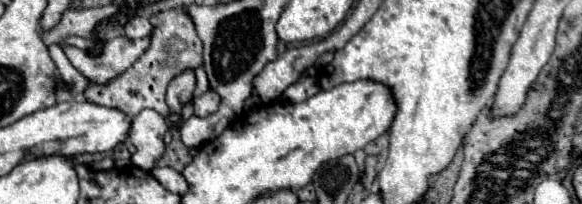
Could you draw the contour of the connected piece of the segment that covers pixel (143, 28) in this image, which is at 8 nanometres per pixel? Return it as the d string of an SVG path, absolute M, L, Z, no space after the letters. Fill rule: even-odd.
M139 16L133 18L133 20L125 26L125 34L127 34L129 38L143 38L143 36L149 36L151 30L153 30L151 22L149 22L147 18L139 18Z

